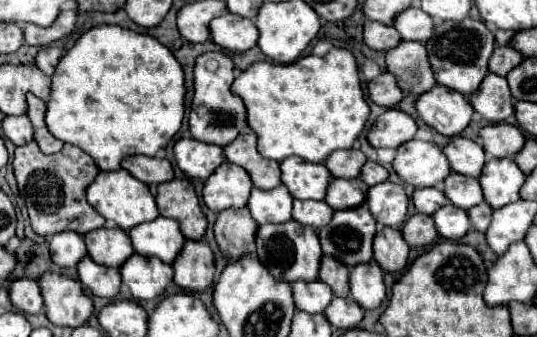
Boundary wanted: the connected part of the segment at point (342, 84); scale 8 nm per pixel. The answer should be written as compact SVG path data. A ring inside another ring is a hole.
M338 47L330 49L330 53L326 53L324 57L306 55L288 65L280 65L272 61L256 61L234 79L232 93L244 101L248 127L258 137L260 155L276 161L282 161L286 157L300 153L296 157L302 157L312 163L322 163L332 151L350 149L354 139L364 129L364 123L370 113L360 87L356 59L352 51L338 49Z

